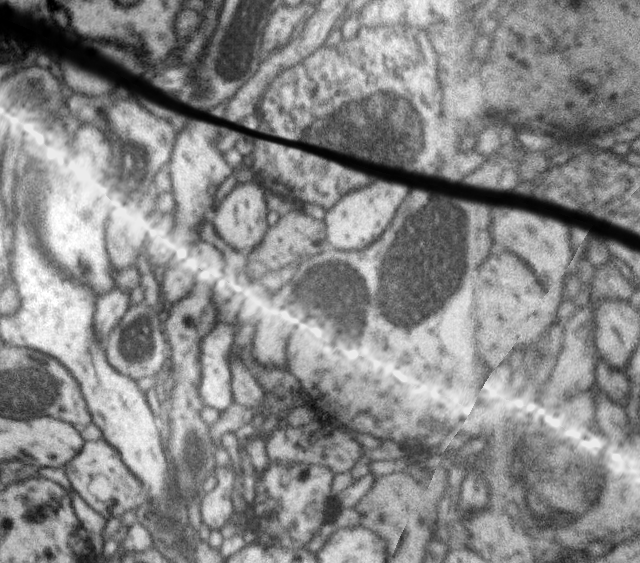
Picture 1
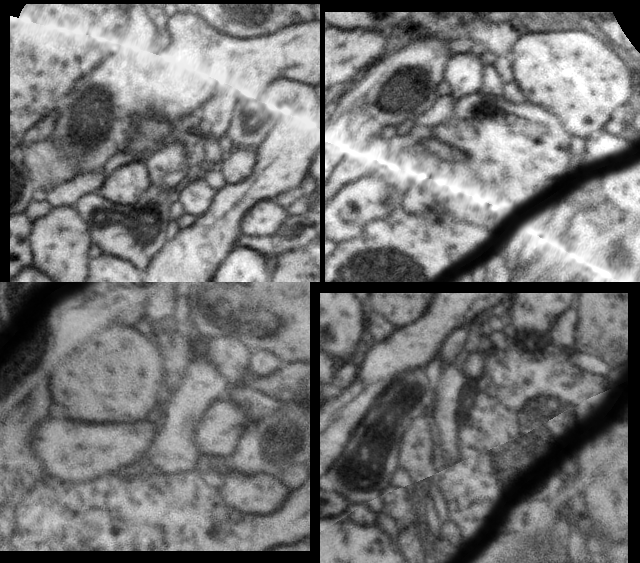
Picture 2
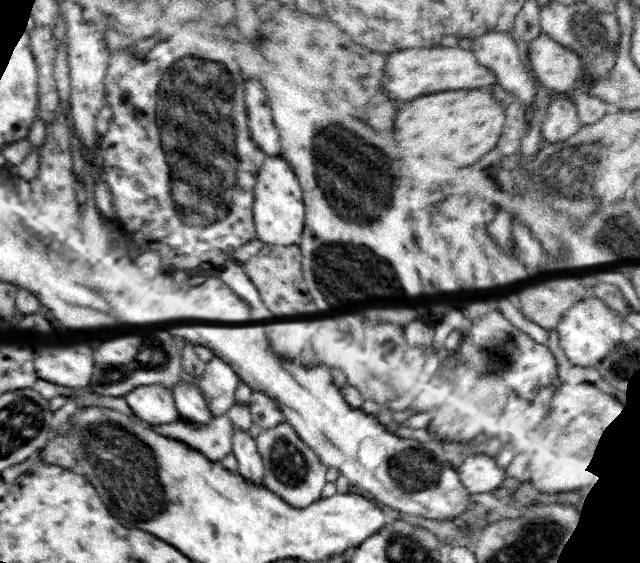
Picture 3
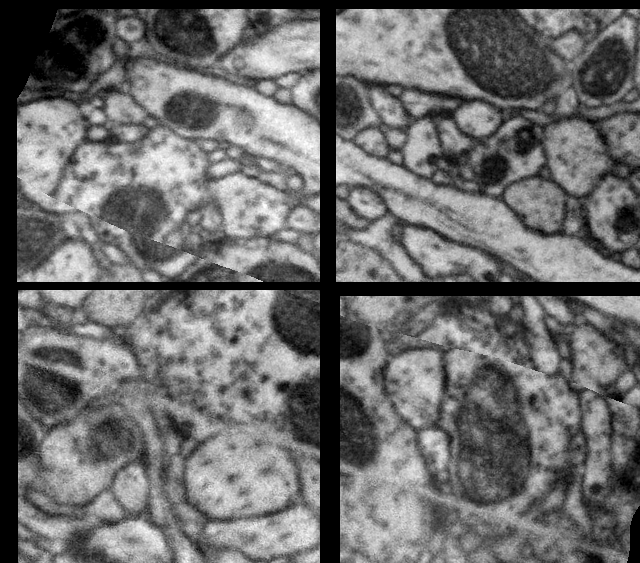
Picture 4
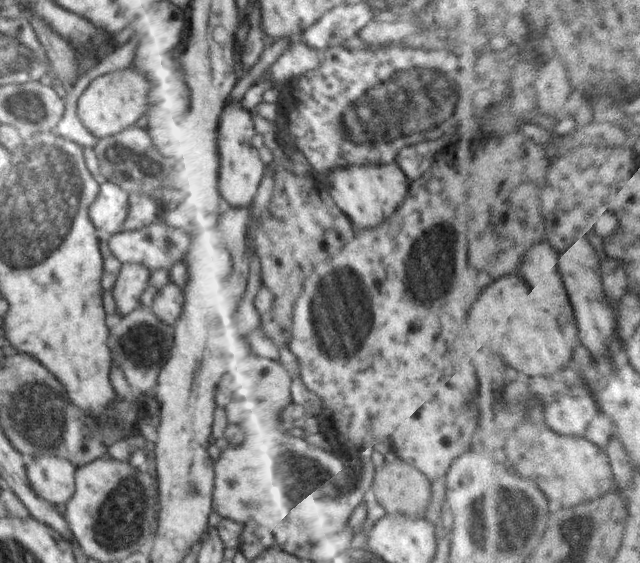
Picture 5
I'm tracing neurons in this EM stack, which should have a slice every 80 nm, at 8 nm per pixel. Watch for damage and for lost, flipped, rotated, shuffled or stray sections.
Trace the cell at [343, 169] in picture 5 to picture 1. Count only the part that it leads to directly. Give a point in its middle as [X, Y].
[358, 219]

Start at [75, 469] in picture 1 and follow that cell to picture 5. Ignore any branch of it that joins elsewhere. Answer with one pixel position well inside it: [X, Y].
[114, 512]

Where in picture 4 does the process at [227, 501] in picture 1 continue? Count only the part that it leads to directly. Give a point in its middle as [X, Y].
[121, 109]

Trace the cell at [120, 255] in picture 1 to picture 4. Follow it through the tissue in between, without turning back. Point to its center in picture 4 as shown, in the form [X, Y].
[453, 143]

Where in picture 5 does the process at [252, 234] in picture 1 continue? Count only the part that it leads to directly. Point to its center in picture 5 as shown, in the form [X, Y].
[241, 170]

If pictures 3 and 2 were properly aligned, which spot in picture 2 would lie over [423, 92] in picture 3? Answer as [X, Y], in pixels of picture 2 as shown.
[89, 428]

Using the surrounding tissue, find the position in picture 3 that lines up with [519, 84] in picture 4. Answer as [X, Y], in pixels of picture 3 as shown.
[105, 424]

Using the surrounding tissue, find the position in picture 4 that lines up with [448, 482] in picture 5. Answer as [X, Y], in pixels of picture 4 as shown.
[110, 342]

